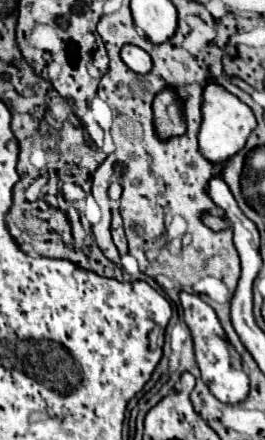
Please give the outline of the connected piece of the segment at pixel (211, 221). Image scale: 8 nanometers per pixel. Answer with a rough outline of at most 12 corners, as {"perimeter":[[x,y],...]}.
{"perimeter":[[202,214],[204,222],[210,230],[224,230],[228,226],[226,220],[210,214]]}

